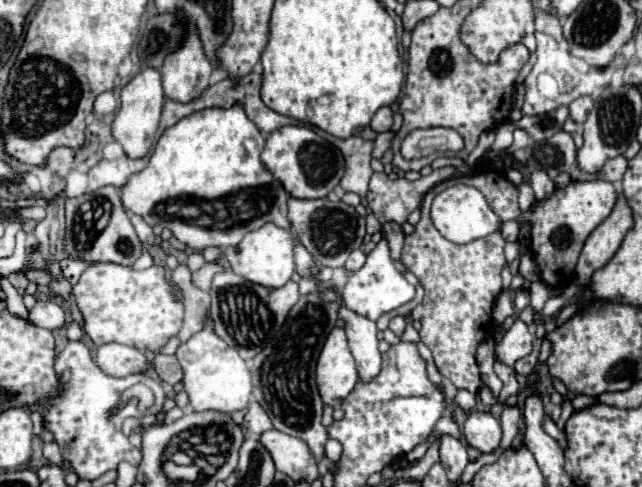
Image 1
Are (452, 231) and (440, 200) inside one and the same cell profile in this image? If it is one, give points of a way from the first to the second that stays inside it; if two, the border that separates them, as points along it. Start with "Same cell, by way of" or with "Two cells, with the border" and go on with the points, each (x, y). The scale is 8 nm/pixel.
Same cell, by way of (453, 221)

